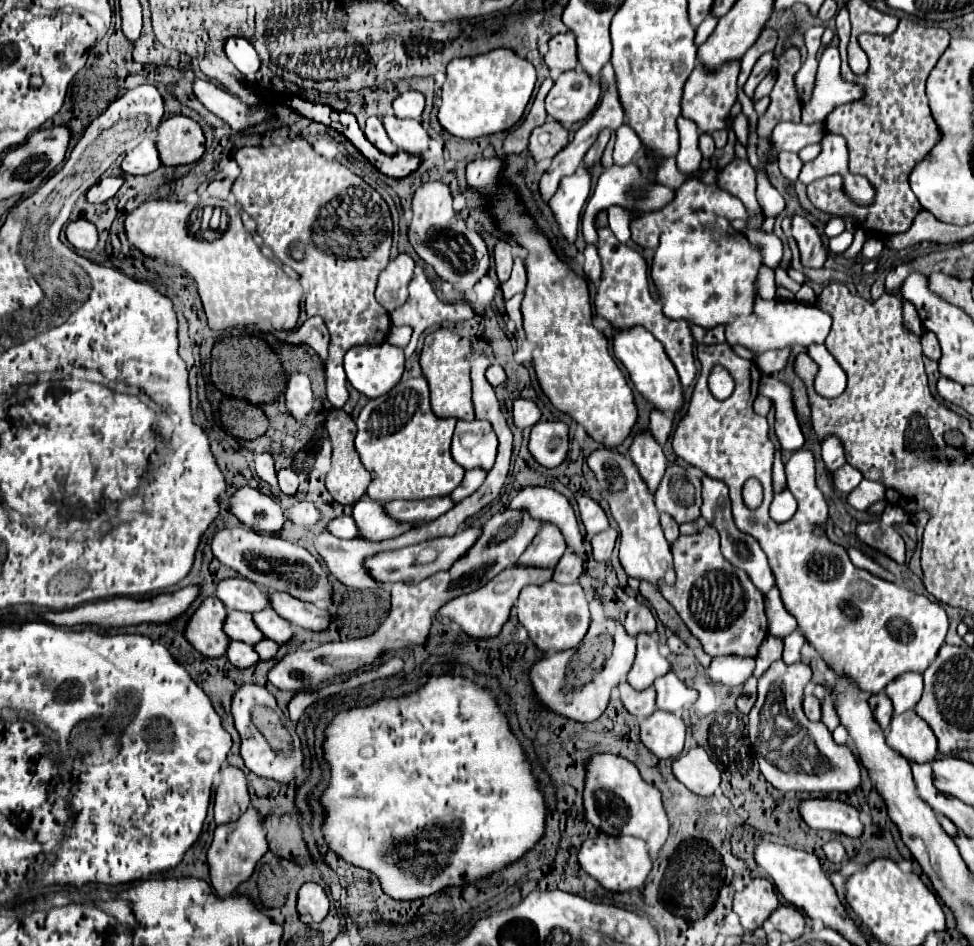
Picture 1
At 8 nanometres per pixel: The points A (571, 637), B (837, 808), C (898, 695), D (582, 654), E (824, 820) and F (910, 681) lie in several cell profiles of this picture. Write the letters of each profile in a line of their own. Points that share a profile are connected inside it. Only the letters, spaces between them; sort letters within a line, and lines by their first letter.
A
B E
C F
D

